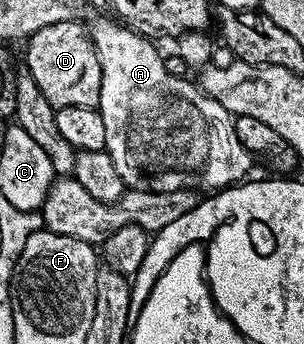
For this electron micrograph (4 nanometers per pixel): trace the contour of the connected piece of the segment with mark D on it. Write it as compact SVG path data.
M68 17L53 25L45 25L31 34L25 43L27 46L25 66L33 77L33 81L37 81L37 89L41 89L41 93L45 93L45 101L49 101L51 107L58 109L81 105L82 107L98 108L101 93L101 61L97 61L95 45L91 42L88 28L74 23L73 19Z

